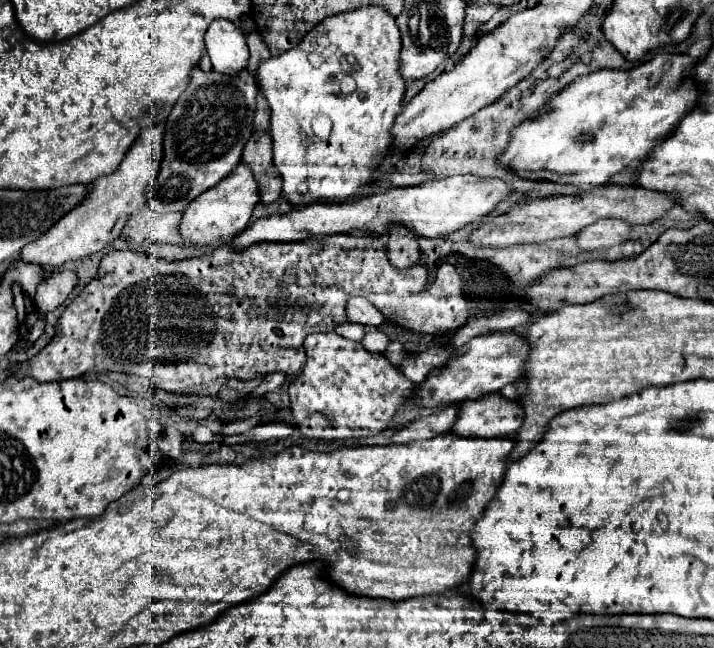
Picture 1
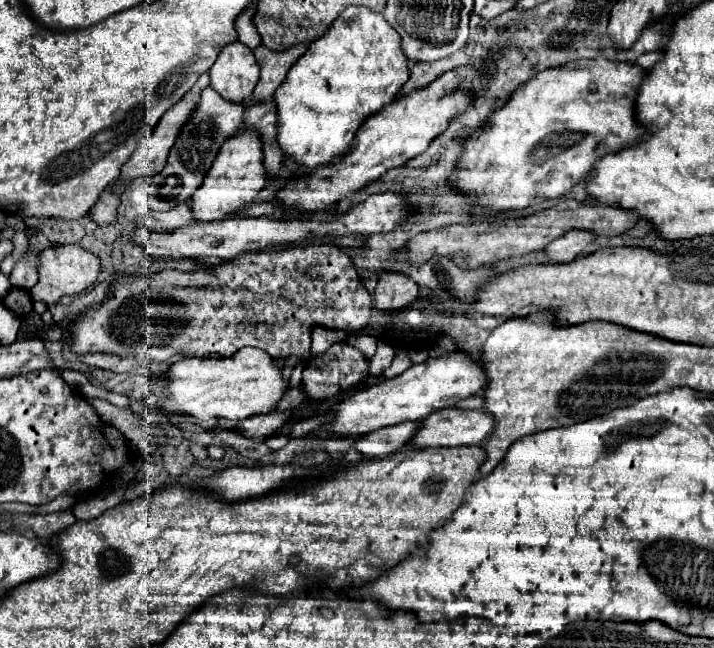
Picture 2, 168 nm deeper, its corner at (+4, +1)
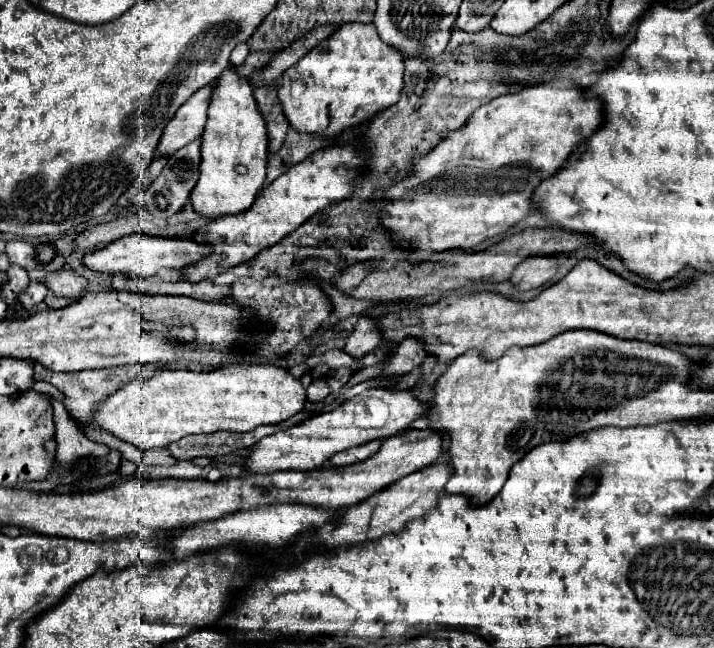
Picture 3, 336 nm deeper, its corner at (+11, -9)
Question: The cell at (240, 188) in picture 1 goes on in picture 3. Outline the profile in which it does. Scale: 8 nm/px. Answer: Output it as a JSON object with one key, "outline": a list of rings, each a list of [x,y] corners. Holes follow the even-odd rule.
{"outline":[[[227,66],[213,84],[209,120],[201,144],[201,174],[191,194],[193,210],[209,220],[247,210],[253,204],[253,198],[257,198],[257,192],[263,188],[265,166],[267,134],[265,122],[261,120],[253,98],[253,90],[247,78],[237,76],[235,68]]]}

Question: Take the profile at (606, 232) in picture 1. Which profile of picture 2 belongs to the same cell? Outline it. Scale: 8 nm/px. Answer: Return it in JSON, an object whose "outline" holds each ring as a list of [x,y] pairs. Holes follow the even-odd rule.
{"outline":[[[570,230],[564,236],[560,236],[558,240],[552,240],[544,252],[548,254],[550,262],[554,264],[564,264],[564,262],[572,262],[576,256],[582,254],[582,250],[588,248],[588,244],[592,244],[596,240],[596,234],[586,232],[586,230]]]}

